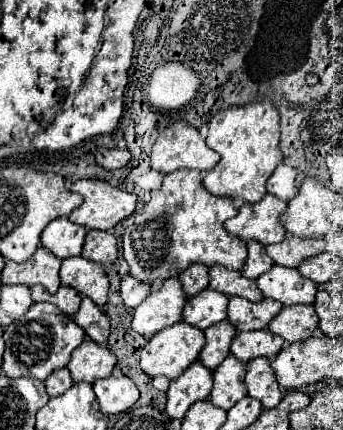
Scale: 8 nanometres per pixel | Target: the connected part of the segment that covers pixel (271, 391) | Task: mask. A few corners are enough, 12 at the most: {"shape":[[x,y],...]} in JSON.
{"shape":[[257,356],[245,364],[247,392],[275,408],[281,402],[269,358]]}

